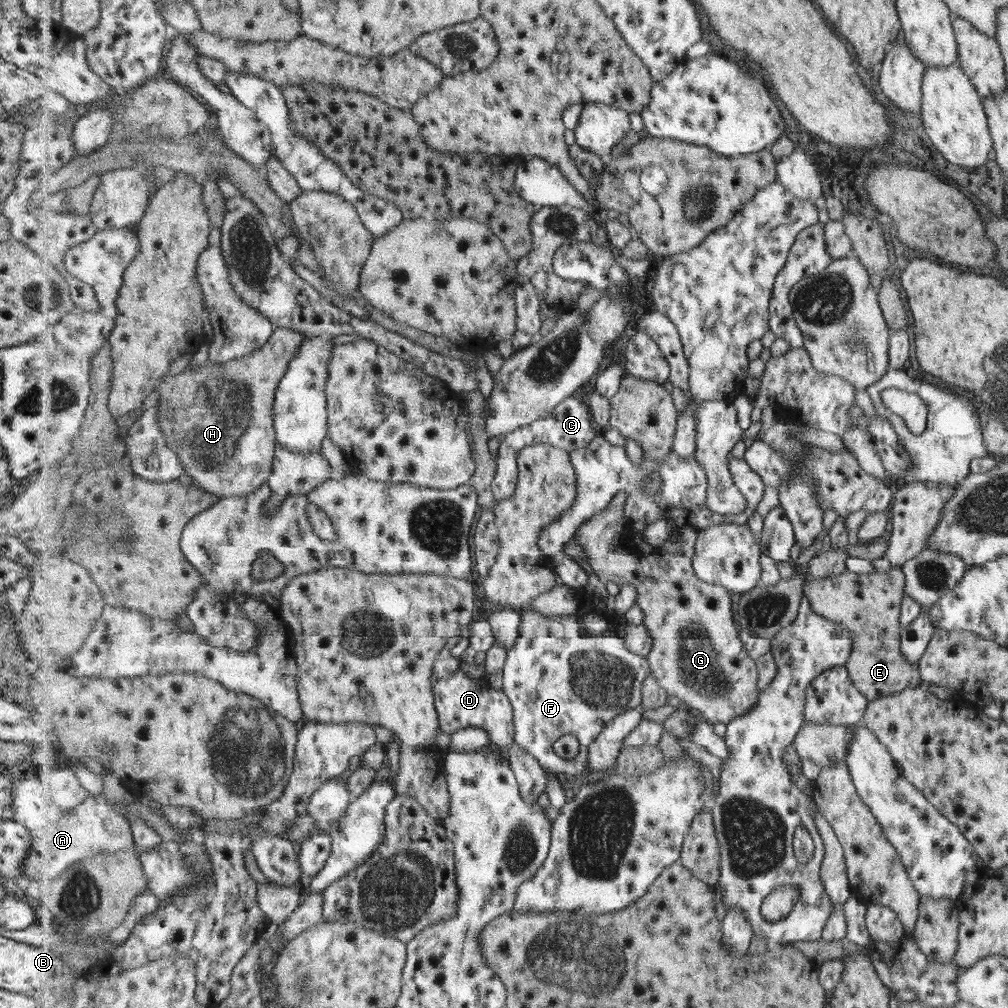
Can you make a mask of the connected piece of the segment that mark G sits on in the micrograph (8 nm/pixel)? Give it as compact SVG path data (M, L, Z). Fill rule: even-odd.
M621 493L608 505L608 508L597 514L575 534L575 542L585 548L586 560L597 576L606 582L632 584L637 590L639 606L645 613L644 623L654 639L654 646L649 653L652 674L657 682L665 688L669 695L679 697L681 702L693 709L701 711L710 723L722 722L728 725L733 719L751 712L759 702L758 666L740 640L740 632L735 628L733 620L733 602L729 589L717 584L709 584L699 579L693 571L695 557L695 540L697 531L680 528L672 538L661 548L648 556L631 552L631 548L616 543L618 530L634 527L633 520L625 514L625 502L628 495Z

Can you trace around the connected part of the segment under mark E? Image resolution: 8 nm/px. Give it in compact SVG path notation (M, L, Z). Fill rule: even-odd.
M890 568L888 572L874 572L871 574L854 574L849 571L839 576L829 578L809 577L804 585L804 595L811 601L811 606L819 615L839 623L852 631L854 646L846 664L849 676L854 684L869 701L877 700L887 695L903 691L905 688L915 688L921 684L921 676L916 664L909 664L900 650L900 626L897 626L899 604L901 602L901 588L903 575L899 568Z

